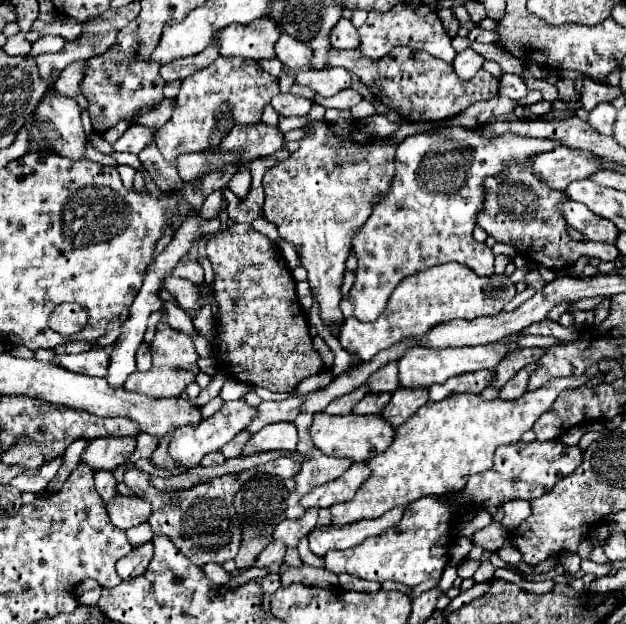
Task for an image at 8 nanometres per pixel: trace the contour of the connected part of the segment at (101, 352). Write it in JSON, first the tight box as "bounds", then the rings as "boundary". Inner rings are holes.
{"bounds":[35,347,109,377],"boundary":[[[93,347],[91,351],[85,351],[79,355],[55,355],[51,349],[39,349],[39,351],[35,351],[35,357],[39,361],[57,363],[57,365],[61,365],[73,373],[81,373],[81,375],[105,377],[105,367],[109,367],[109,353],[101,347]]]}

